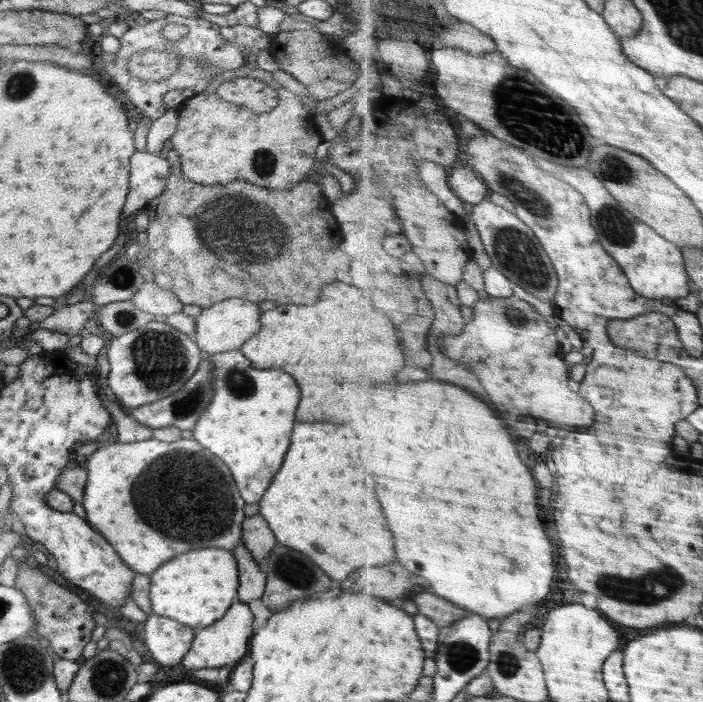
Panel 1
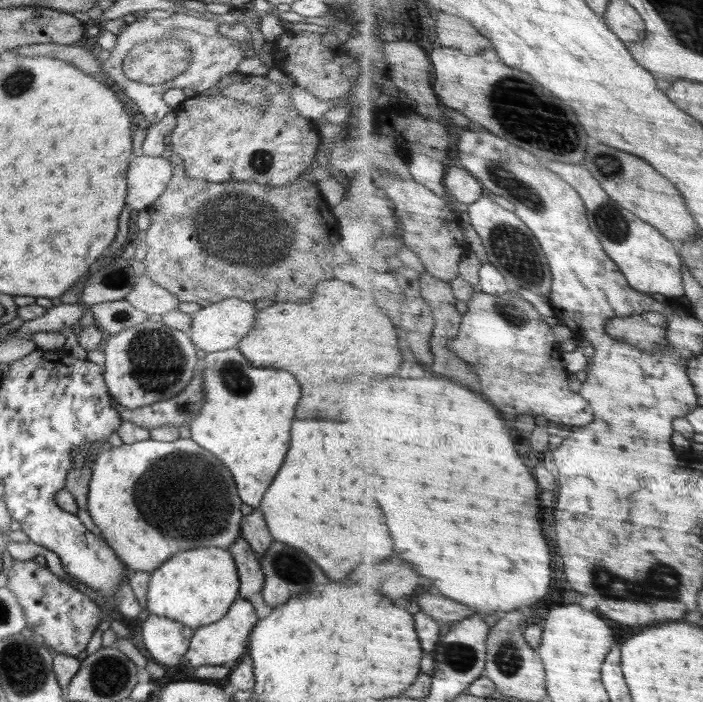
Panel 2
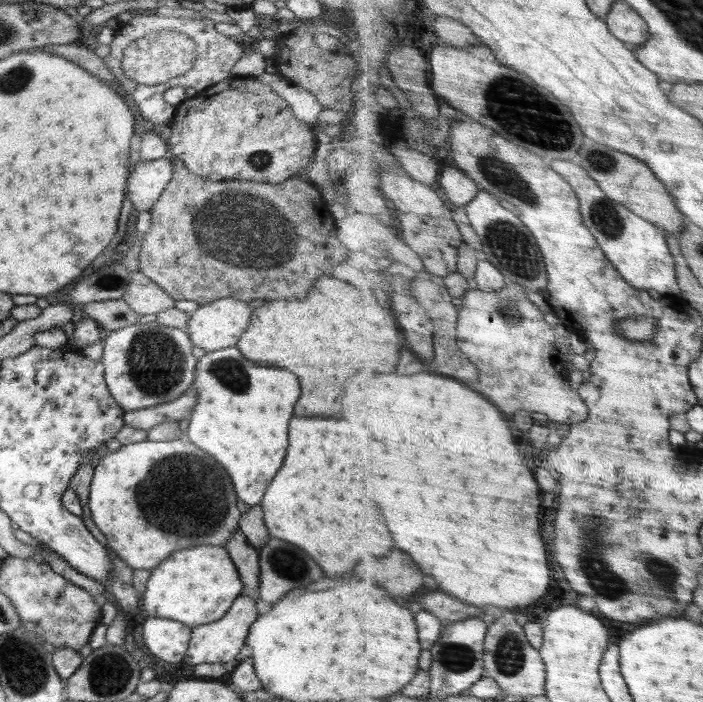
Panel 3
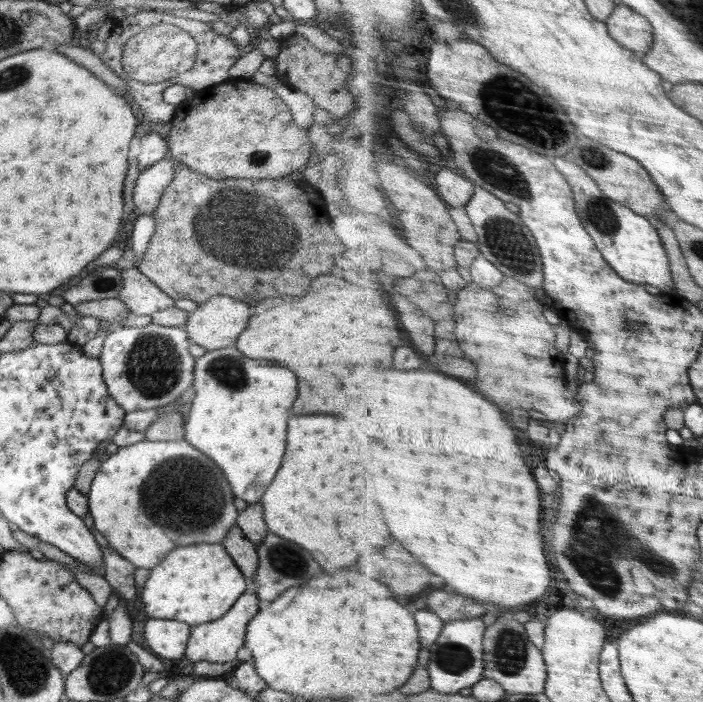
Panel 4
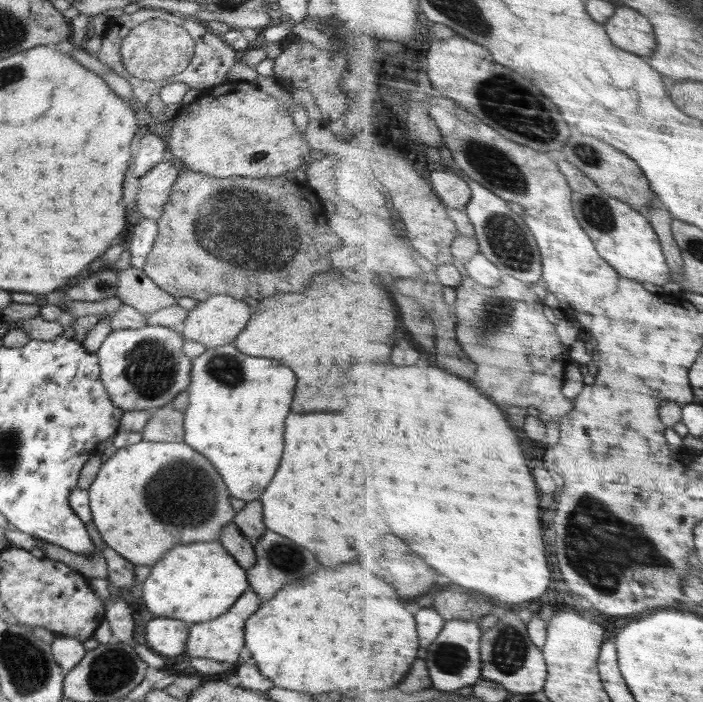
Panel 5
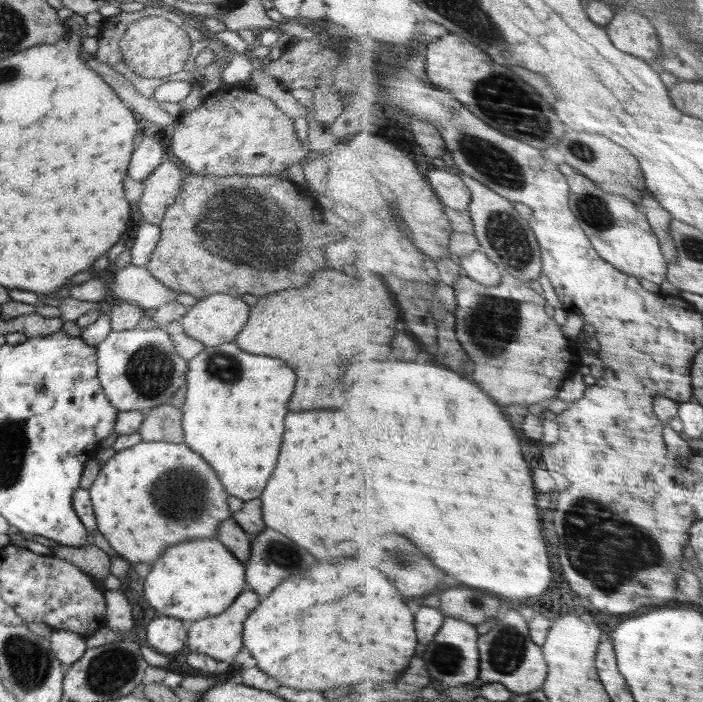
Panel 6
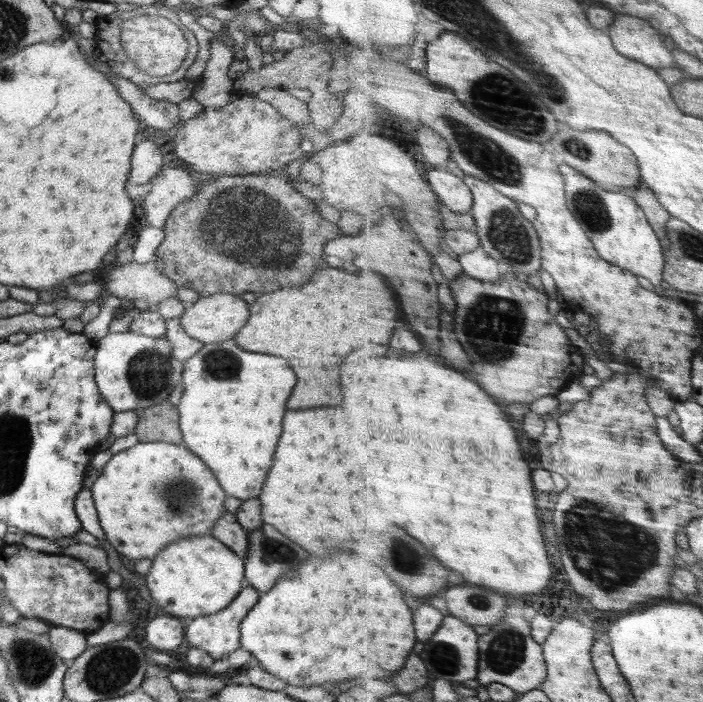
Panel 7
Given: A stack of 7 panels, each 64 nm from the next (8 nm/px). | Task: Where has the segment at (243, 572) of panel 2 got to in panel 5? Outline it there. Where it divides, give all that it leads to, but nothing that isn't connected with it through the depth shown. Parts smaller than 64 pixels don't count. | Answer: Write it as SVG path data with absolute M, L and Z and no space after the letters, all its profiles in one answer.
M233 520L224 526L217 541L228 551L228 554L234 557L234 560L244 570L247 571L256 563L253 544L246 538L246 535Z

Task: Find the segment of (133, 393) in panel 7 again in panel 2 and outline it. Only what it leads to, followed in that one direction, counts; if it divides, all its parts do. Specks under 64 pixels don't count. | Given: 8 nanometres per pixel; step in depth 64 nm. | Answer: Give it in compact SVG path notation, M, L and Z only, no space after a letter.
M151 319L122 332L107 335L105 342L103 373L107 389L128 410L174 398L188 386L201 364L196 354L197 348L185 332Z

